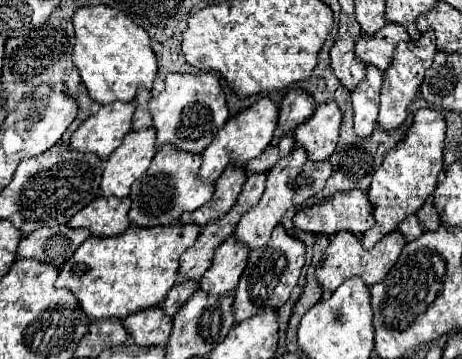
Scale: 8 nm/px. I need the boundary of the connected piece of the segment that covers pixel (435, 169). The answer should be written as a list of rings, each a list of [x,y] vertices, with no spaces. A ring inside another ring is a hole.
[[[419,109],[415,113],[415,121],[405,137],[397,147],[387,153],[383,165],[375,171],[369,201],[373,205],[373,219],[375,227],[365,231],[361,243],[363,249],[371,249],[381,237],[393,233],[401,221],[409,215],[415,215],[429,195],[433,195],[439,175],[443,171],[443,141],[445,141],[445,119],[437,109]]]

